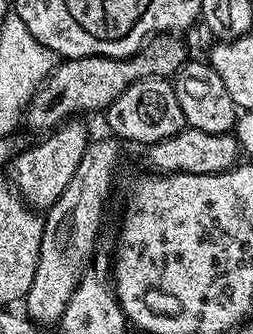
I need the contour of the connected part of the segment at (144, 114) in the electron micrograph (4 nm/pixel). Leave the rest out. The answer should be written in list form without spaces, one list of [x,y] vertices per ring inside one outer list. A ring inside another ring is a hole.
[[[149,77],[129,84],[116,99],[110,101],[105,115],[112,131],[110,133],[114,137],[123,142],[129,140],[145,144],[144,146],[152,146],[169,137],[177,136],[186,127],[174,85],[162,77]]]

